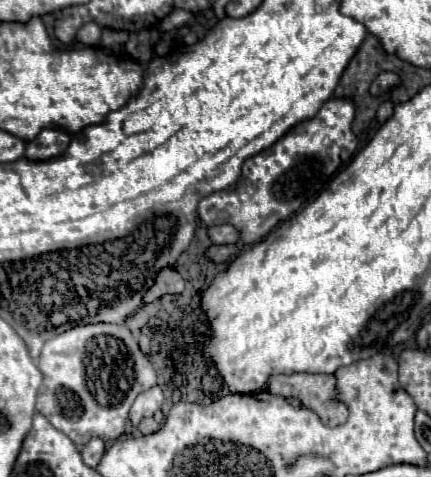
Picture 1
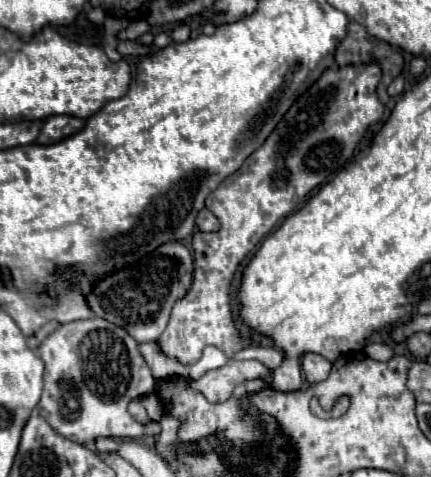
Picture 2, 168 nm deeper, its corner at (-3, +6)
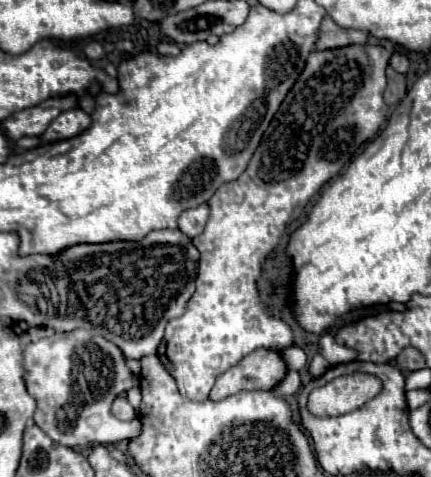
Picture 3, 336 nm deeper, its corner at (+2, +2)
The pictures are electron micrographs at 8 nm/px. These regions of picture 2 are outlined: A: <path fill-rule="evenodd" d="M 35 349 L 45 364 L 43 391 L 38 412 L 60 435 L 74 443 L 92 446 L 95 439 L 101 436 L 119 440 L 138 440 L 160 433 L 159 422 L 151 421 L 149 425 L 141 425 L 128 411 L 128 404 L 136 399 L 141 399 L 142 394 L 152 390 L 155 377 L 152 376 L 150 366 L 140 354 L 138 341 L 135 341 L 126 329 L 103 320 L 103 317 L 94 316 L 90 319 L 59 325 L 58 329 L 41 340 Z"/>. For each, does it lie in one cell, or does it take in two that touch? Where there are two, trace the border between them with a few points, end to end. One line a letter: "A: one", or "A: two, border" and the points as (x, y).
A: one

